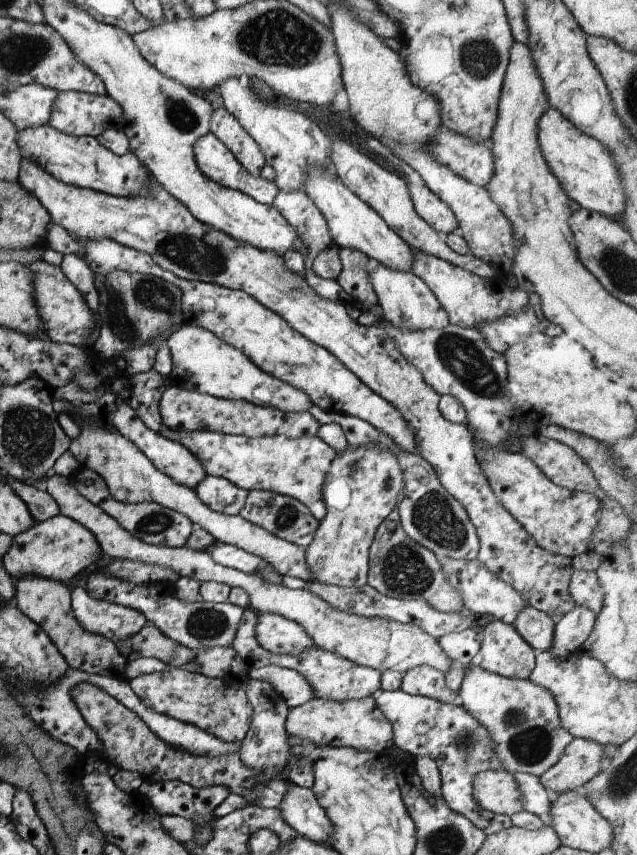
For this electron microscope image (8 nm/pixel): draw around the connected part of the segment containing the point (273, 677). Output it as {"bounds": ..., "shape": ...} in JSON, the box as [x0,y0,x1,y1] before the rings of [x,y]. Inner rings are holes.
{"bounds":[247,664,314,708],"shape":[[[275,664],[248,670],[247,678],[271,684],[271,688],[285,700],[288,708],[304,704],[314,698],[311,686],[299,672],[280,668]]]}

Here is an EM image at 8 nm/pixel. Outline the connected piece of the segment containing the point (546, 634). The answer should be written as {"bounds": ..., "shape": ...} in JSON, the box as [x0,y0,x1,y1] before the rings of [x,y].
{"bounds":[513,605,554,652],"shape":[[[525,605],[525,608],[521,608],[521,612],[517,614],[513,626],[519,637],[529,644],[531,649],[545,652],[551,648],[554,623],[547,614]]]}

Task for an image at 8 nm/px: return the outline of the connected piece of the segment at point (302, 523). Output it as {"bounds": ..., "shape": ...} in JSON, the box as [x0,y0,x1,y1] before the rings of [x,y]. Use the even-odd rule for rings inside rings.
{"bounds":[238,491,318,549],"shape":[[[249,491],[241,510],[238,513],[243,520],[263,528],[280,540],[305,549],[313,539],[318,521],[308,512],[308,509],[293,498],[266,491]]]}

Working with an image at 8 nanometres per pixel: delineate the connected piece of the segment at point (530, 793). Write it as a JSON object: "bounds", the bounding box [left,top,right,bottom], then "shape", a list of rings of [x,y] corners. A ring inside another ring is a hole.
{"bounds":[512,772,552,825],"shape":[[[515,772],[512,776],[515,776],[515,780],[519,782],[519,792],[523,794],[523,800],[527,802],[525,808],[529,812],[539,814],[537,816],[544,825],[551,824],[551,820],[549,820],[549,808],[551,808],[552,797],[539,784],[539,777],[536,778],[535,776],[531,776],[531,774],[521,772]],[[535,802],[537,802],[537,806],[533,806]]]}

